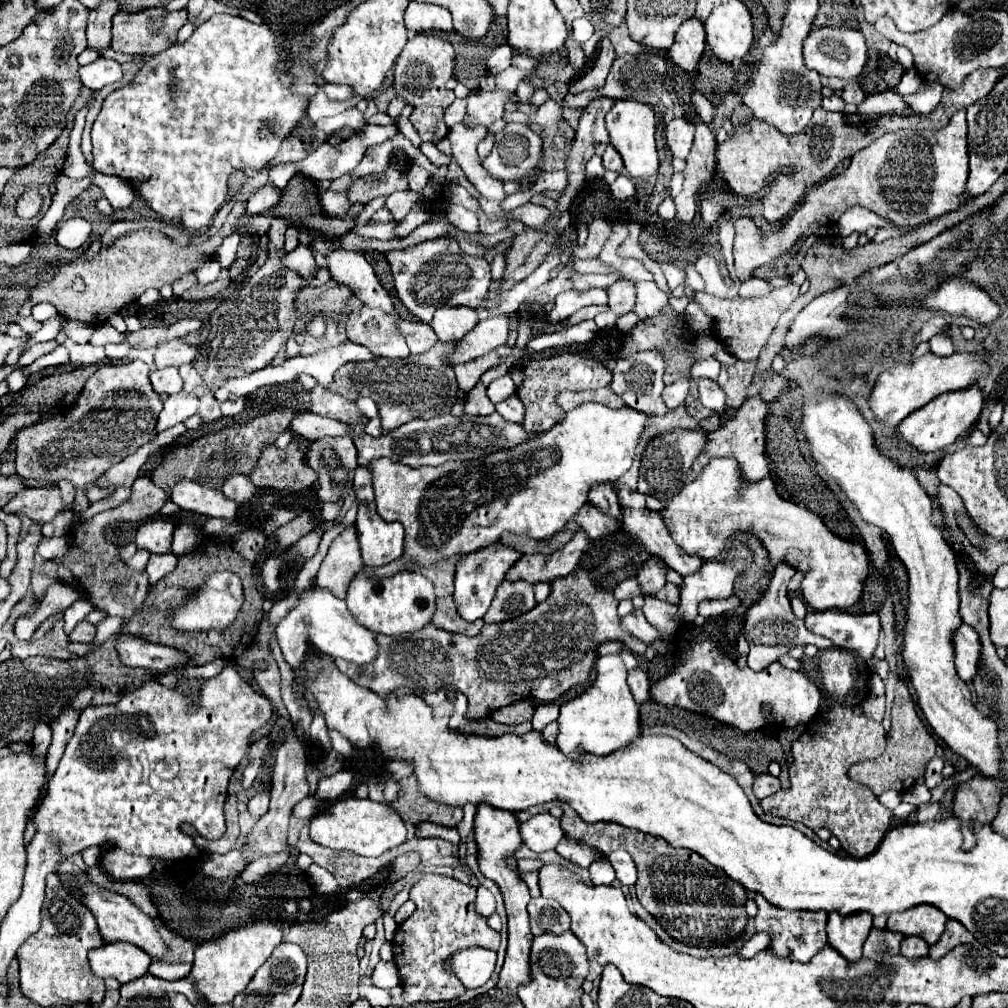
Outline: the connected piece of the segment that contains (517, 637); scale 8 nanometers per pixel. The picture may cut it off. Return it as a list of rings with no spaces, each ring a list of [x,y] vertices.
[[[627,542],[625,546],[615,546],[613,552],[609,554],[607,562],[599,570],[587,572],[587,570],[579,568],[573,574],[569,574],[567,578],[557,578],[551,584],[553,590],[545,602],[537,604],[531,612],[527,612],[515,620],[509,620],[503,624],[485,624],[481,628],[481,634],[475,638],[469,638],[463,634],[449,634],[449,632],[435,628],[433,624],[427,624],[419,632],[411,632],[411,634],[403,634],[403,636],[377,634],[379,656],[377,656],[375,664],[371,664],[371,666],[357,666],[347,660],[335,660],[335,664],[355,684],[369,688],[371,692],[375,692],[379,696],[389,696],[389,692],[393,692],[401,686],[411,688],[415,694],[435,692],[443,686],[453,686],[459,692],[463,692],[469,700],[469,706],[465,712],[467,720],[487,718],[493,710],[505,708],[517,700],[533,698],[535,694],[541,696],[541,692],[543,692],[543,702],[553,702],[561,694],[565,694],[569,688],[573,688],[577,684],[585,684],[589,680],[593,666],[595,666],[595,660],[597,660],[597,646],[599,644],[617,640],[617,642],[623,642],[633,654],[645,654],[647,644],[643,644],[641,640],[637,640],[635,636],[627,634],[621,628],[619,616],[617,616],[617,600],[613,598],[613,594],[601,590],[593,580],[597,574],[605,574],[609,570],[615,570],[615,568],[629,564],[631,556],[635,556],[639,550],[641,548],[631,542]]]

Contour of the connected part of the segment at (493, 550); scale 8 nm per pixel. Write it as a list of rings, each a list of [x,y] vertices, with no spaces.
[[[501,540],[491,544],[491,548],[479,548],[479,552],[471,552],[467,556],[461,556],[461,560],[455,566],[455,592],[453,600],[457,606],[457,612],[463,620],[475,622],[483,618],[487,608],[491,606],[491,600],[495,596],[495,588],[505,580],[507,570],[511,564],[519,560],[521,552],[513,546],[505,546]]]

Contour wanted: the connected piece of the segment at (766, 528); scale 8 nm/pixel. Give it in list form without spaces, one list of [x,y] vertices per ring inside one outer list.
[[[711,458],[705,466],[703,472],[687,484],[677,496],[673,496],[667,504],[667,510],[661,512],[671,538],[691,556],[699,556],[701,560],[715,560],[721,556],[725,542],[737,534],[737,532],[751,532],[755,534],[765,550],[769,552],[769,568],[773,570],[779,562],[791,564],[797,572],[803,572],[803,582],[801,582],[801,592],[807,600],[807,604],[815,610],[827,610],[827,608],[837,608],[837,610],[847,610],[851,608],[859,598],[863,590],[863,582],[869,572],[869,556],[867,550],[861,546],[860,542],[854,543],[852,540],[845,540],[835,536],[821,520],[819,514],[801,508],[793,502],[783,500],[771,476],[765,476],[765,480],[759,482],[747,482],[743,480],[741,468],[735,458]]]

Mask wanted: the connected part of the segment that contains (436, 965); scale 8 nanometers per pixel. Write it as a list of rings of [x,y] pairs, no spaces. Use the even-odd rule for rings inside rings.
[[[425,874],[411,888],[411,900],[417,904],[417,910],[397,928],[393,942],[405,990],[403,998],[407,1004],[455,1000],[465,988],[459,984],[459,978],[447,970],[445,962],[463,948],[499,948],[499,932],[493,932],[487,920],[475,912],[475,888],[451,876]]]

